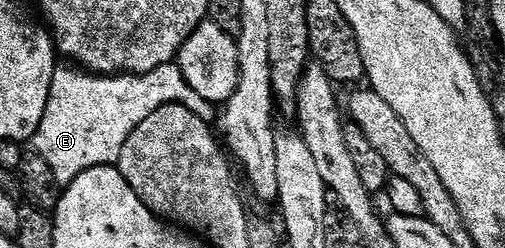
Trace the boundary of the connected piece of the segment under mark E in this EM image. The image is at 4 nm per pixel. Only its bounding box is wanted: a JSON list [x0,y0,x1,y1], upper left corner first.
[31,62,218,188]

